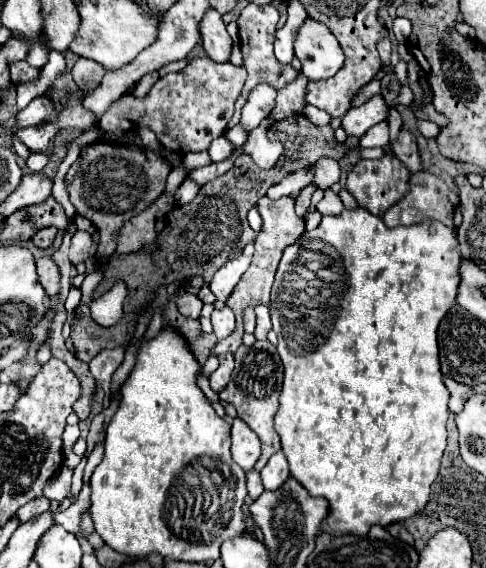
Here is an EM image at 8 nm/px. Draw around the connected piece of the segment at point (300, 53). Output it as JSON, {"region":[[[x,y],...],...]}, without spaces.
{"region":[[[307,18],[295,36],[295,56],[309,80],[335,76],[343,66],[343,50],[337,38],[325,24],[313,18]]]}

